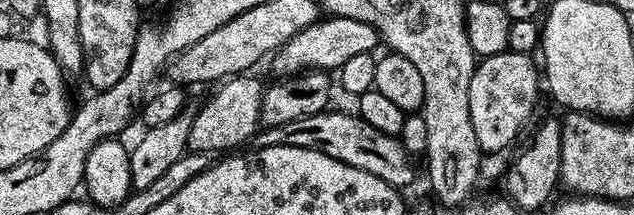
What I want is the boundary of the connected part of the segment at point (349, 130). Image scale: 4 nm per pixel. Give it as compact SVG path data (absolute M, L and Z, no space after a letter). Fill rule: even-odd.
M322 112L315 116L303 116L303 120L291 120L291 124L264 127L256 135L255 142L262 146L294 146L295 148L311 148L331 156L335 160L343 160L343 164L351 164L351 168L359 168L363 172L371 172L371 176L379 176L387 184L398 188L413 178L414 159L405 151L400 137L379 132L379 128L371 128L356 113L329 114Z

